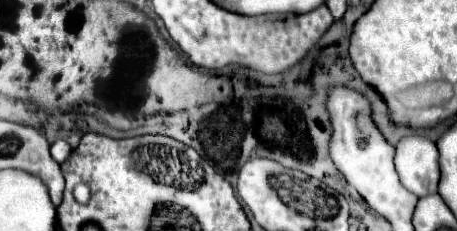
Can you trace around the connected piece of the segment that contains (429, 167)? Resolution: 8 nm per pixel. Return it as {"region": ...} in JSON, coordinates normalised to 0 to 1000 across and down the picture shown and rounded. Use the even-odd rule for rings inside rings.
{"region":[[[919,584],[875,602],[867,636],[867,740],[880,801],[915,853],[958,827],[963,706],[954,628]]]}

